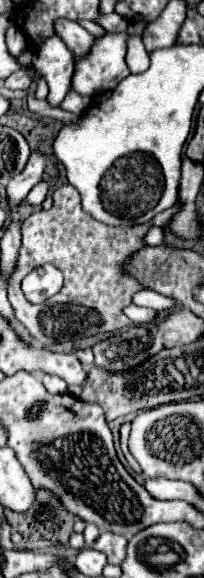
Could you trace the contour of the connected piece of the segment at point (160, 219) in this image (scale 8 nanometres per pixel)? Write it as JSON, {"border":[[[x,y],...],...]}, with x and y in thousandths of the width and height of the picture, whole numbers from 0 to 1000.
{"border":[[[868,349],[848,360],[828,360],[828,363],[789,367],[789,370],[770,370],[740,388],[750,388],[750,391],[819,391],[819,384],[838,381],[838,374],[858,374],[858,367],[877,367],[877,360],[887,360],[887,349]]]}

